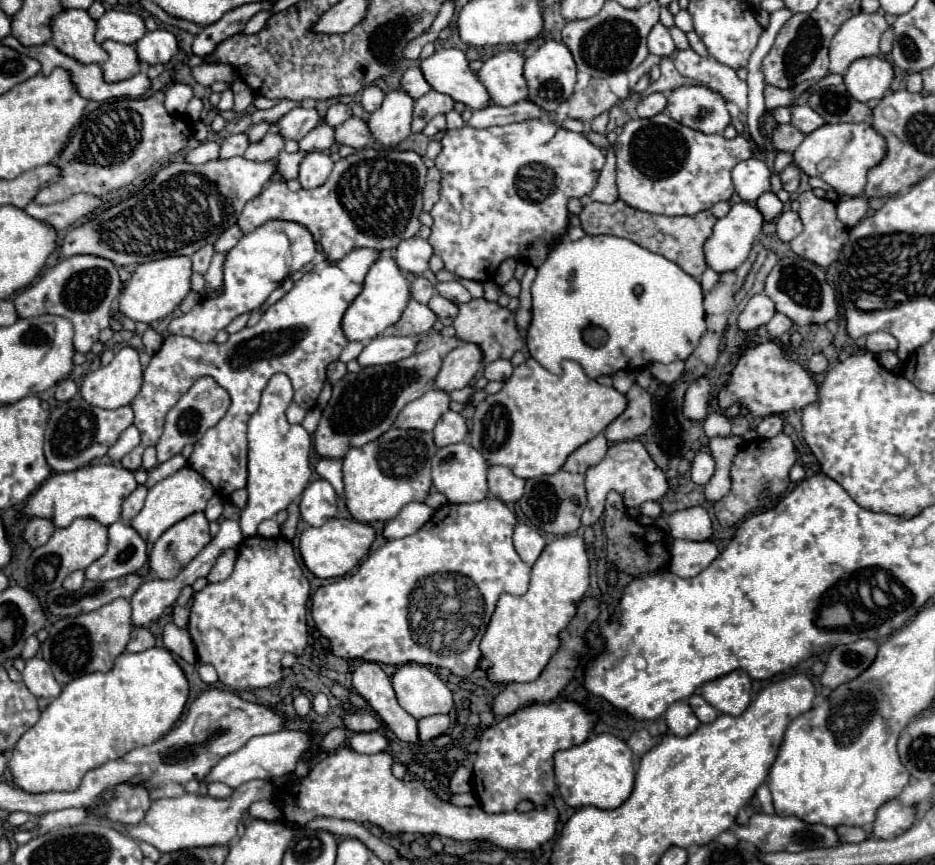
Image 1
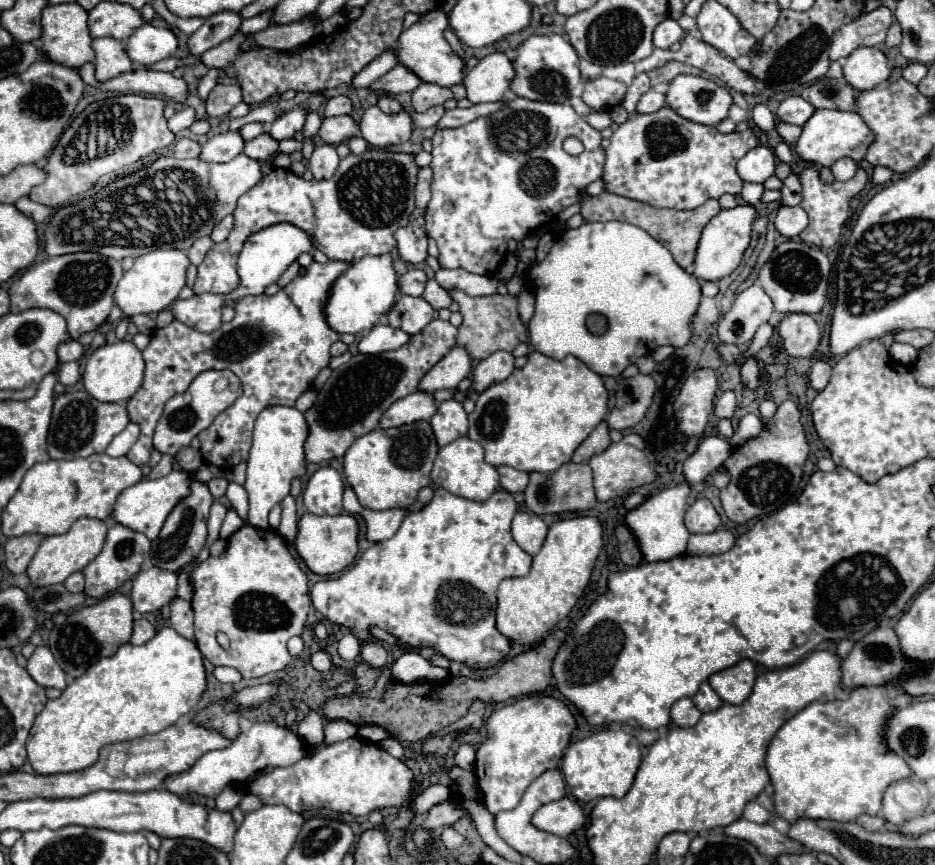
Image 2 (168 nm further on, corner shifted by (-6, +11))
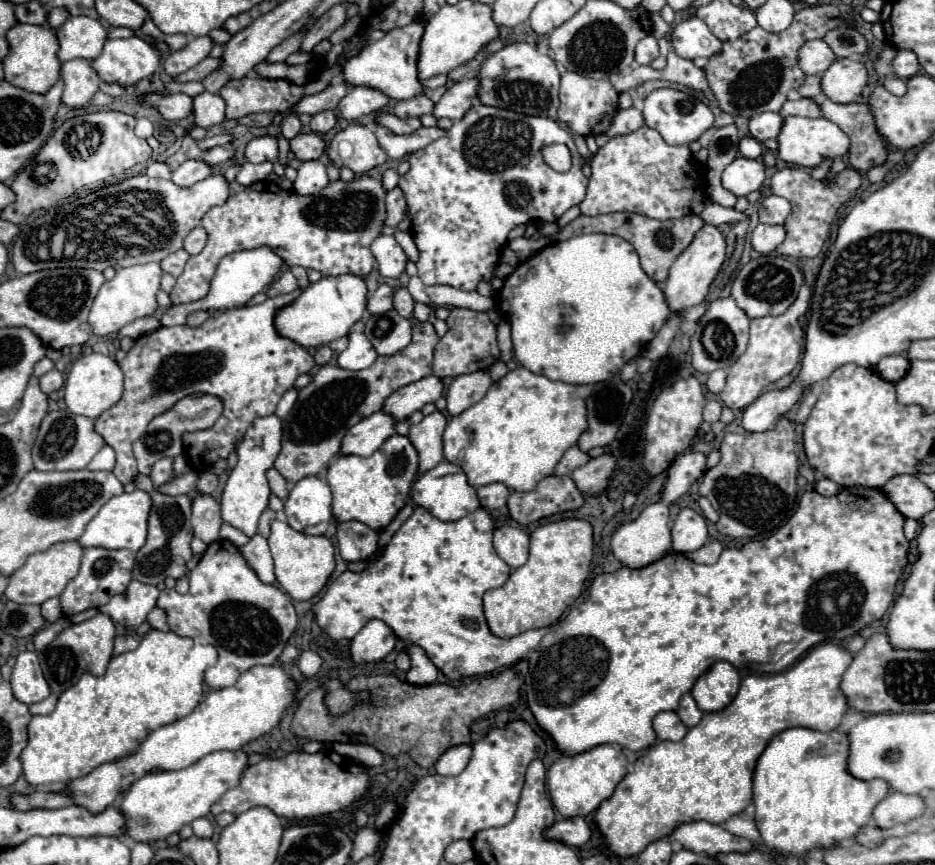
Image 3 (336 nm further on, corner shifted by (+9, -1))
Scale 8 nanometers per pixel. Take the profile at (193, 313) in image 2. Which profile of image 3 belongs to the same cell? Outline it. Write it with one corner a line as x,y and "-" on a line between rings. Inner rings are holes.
260,246
260,248
252,248
252,250
240,250
234,254
228,254
220,260
216,274
212,278
210,284
210,292
204,300
196,300
190,304
178,304
178,306
170,306
164,316
160,318
162,326
182,326
186,324
188,316
192,312
198,310
226,310
226,308
236,308
236,306
244,306
252,296
256,296
258,292
262,292
266,286
270,286
270,282
274,280
274,276
280,272
284,260
268,246

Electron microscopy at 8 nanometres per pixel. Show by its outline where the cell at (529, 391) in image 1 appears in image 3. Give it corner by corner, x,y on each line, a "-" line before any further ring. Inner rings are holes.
518,366
494,382
478,404
448,422
444,458
460,464
474,488
502,482
510,490
530,492
542,478
554,474
564,452
588,428
586,412
586,402
576,396
574,384
550,380

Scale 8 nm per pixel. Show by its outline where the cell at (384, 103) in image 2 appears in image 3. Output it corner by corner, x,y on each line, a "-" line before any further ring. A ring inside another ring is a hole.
376,126
376,132
374,134
376,134
380,146
386,150
386,154
390,158
398,158
400,160
406,154
412,154
412,152
416,152
416,150
432,144
434,140
442,138
446,134
446,130
444,128
438,128
438,126
434,126
434,128
424,128
422,126
420,130
416,130
416,132
408,134
408,136
396,136
388,128

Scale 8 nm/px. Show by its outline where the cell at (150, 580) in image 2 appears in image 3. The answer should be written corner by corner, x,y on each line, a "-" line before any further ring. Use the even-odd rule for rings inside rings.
132,580
126,592
122,596
116,594
108,604
100,608
100,612
108,614
122,626
140,626
146,620
148,612
156,606
158,594
160,592
156,586

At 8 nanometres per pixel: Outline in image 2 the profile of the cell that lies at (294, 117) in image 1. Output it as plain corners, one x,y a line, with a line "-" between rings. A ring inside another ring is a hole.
293,108
293,110
285,112
281,118
277,118
273,122
273,128
271,128
269,136
275,138
277,142
281,142
285,138
293,138
303,128
305,116
307,116
307,112
303,108

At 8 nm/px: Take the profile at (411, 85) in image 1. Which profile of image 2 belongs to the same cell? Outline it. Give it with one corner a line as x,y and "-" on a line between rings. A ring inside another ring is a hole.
397,64
395,68
391,68
387,74
383,74
379,80
375,80
369,90
373,92
387,92
389,96
397,96
403,92
413,92
417,86
421,84
421,80
409,72
405,66

